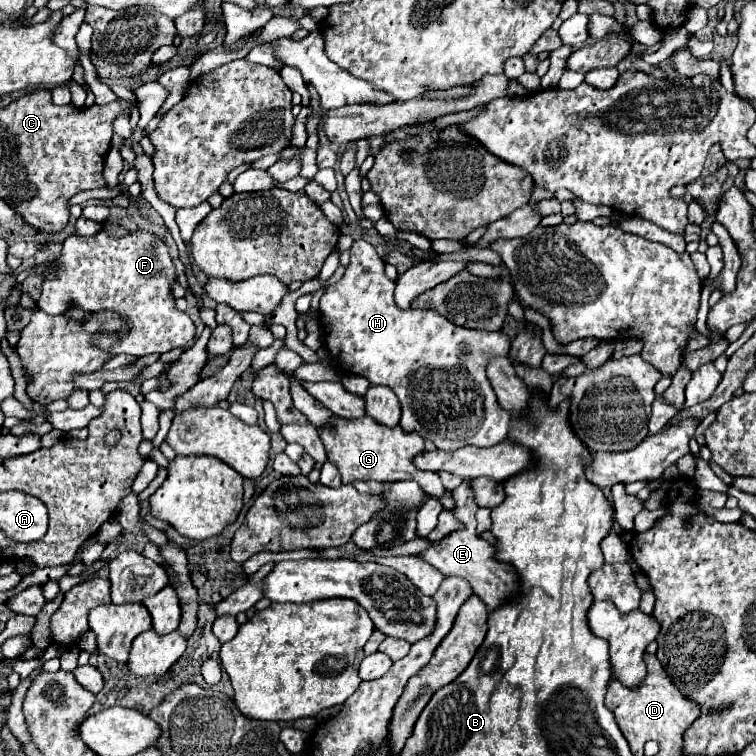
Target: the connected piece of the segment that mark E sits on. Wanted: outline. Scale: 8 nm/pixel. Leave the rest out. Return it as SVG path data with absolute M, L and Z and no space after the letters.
M464 480L454 492L452 492L452 498L456 502L456 518L464 524L464 528L456 530L456 534L448 534L448 538L440 538L440 542L430 542L430 546L420 552L420 558L424 558L426 562L430 562L432 566L436 566L436 570L440 570L442 576L460 576L460 578L468 578L474 594L490 608L498 608L504 598L510 598L514 596L518 590L516 590L516 574L512 570L510 564L504 564L504 562L498 562L494 558L494 546L486 540L482 540L476 532L476 510L478 510L478 504L474 502L472 498L472 490L470 490L470 480Z

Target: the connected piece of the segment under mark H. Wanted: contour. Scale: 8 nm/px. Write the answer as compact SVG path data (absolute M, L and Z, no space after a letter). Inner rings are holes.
M356 240L350 248L350 264L348 268L344 270L344 276L342 280L338 280L336 284L330 284L326 288L326 292L322 294L320 298L320 316L322 316L322 324L324 324L324 332L326 332L326 348L330 350L330 354L342 364L342 368L346 372L354 372L354 374L362 374L370 380L372 386L376 384L384 384L384 386L390 386L396 396L400 398L400 404L402 404L402 422L400 426L404 430L416 430L422 438L428 438L436 444L438 450L458 450L462 446L480 446L480 448L488 448L488 446L494 446L494 444L500 444L508 438L508 422L510 422L510 414L506 410L500 408L498 400L496 400L496 394L488 382L488 376L486 376L486 360L490 356L508 356L508 350L510 350L510 338L504 334L504 332L482 332L482 330L468 330L468 328L462 328L462 326L454 326L452 322L448 322L444 316L436 314L434 310L414 310L414 308L408 308L408 310L400 310L396 304L394 304L394 288L392 288L392 280L384 274L384 260L378 256L378 252L374 250L372 244L368 244L366 240Z

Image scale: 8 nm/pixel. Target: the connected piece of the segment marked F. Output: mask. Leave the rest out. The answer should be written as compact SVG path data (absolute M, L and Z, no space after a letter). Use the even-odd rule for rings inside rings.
M104 226L102 232L90 238L82 236L68 236L64 240L62 256L56 258L60 270L58 276L52 280L44 280L42 296L36 302L38 308L46 314L62 314L70 304L90 310L90 312L118 312L124 322L128 322L128 330L116 338L116 334L96 334L96 346L104 346L108 354L132 354L132 356L144 356L152 352L168 352L172 348L184 348L196 338L196 326L190 320L186 312L176 310L174 298L170 296L168 282L176 276L174 264L170 260L168 248L162 242L162 238L152 236L148 232L132 232L128 234L120 226Z

